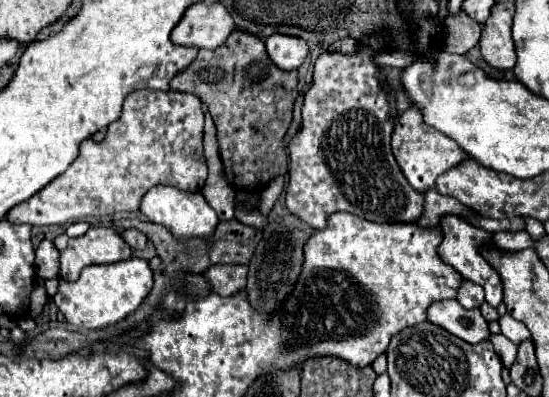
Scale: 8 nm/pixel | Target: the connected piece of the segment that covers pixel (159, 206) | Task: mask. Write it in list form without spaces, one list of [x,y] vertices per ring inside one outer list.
[[[155,186],[151,188],[143,202],[141,202],[141,212],[157,224],[163,224],[177,240],[187,240],[187,238],[209,238],[213,236],[219,218],[217,212],[209,206],[209,202],[203,198],[201,192],[183,192],[179,188],[171,186]]]

